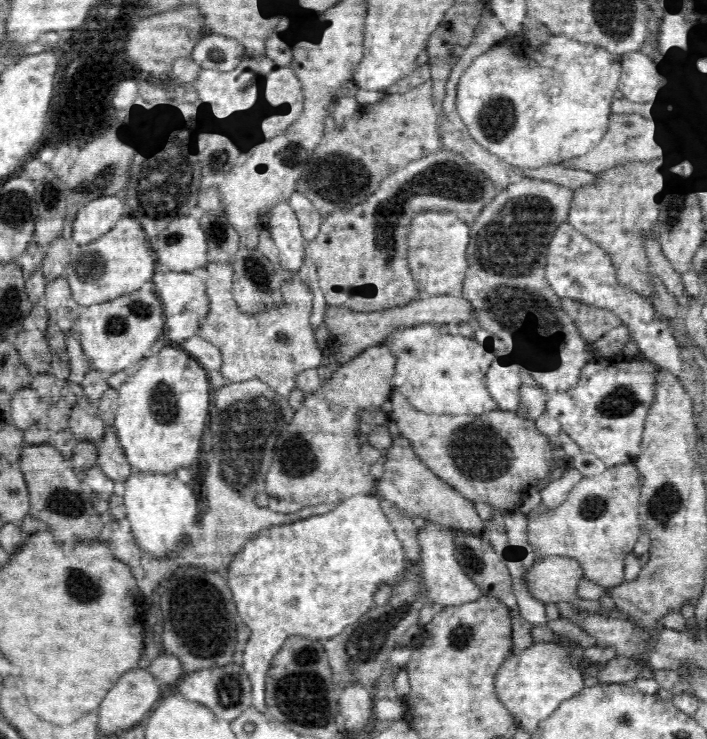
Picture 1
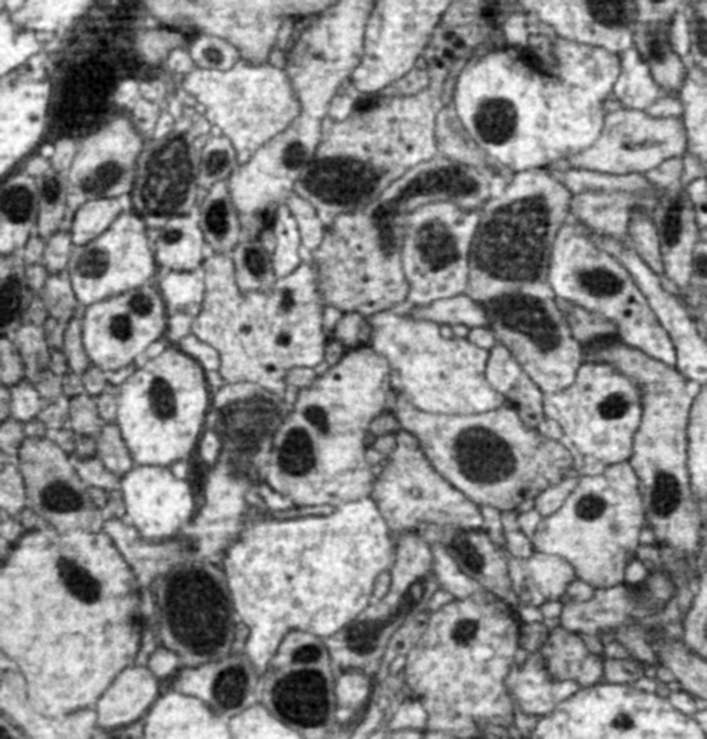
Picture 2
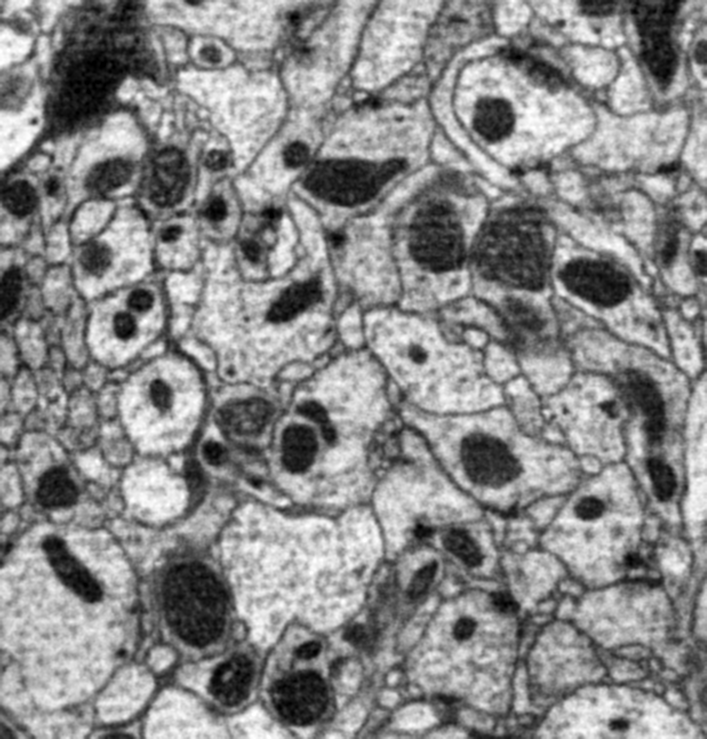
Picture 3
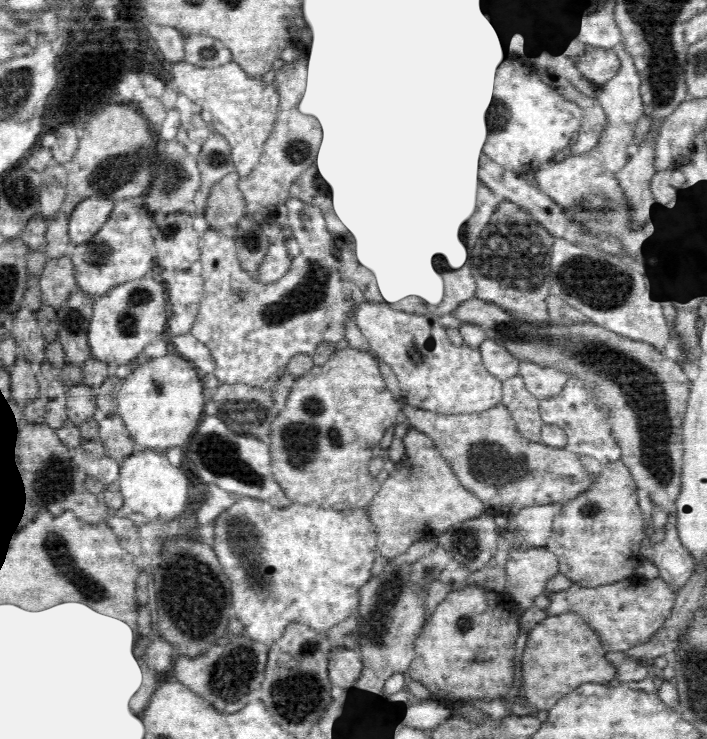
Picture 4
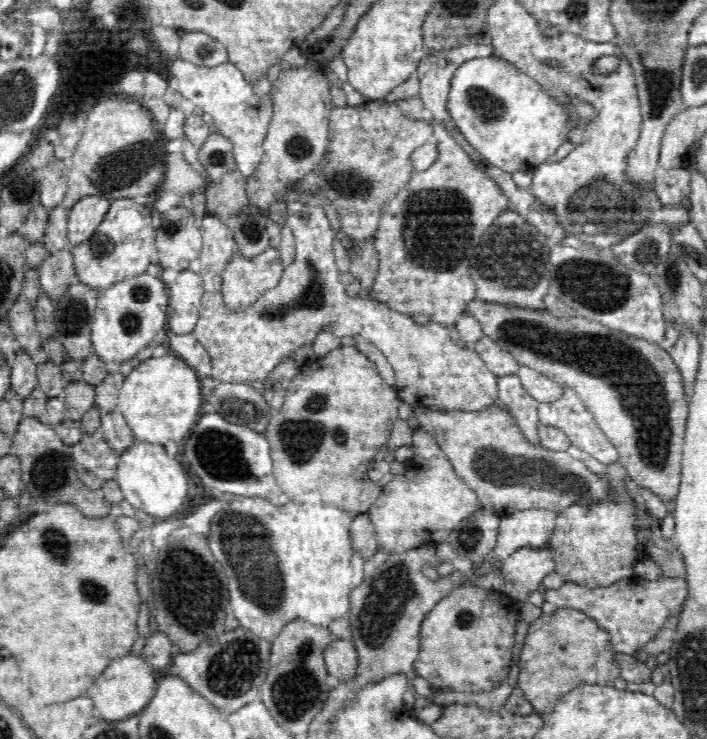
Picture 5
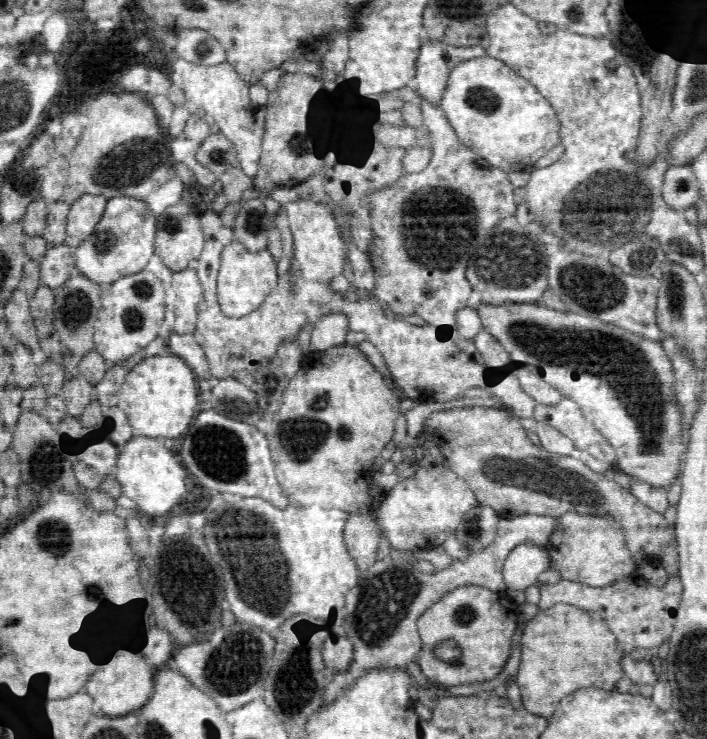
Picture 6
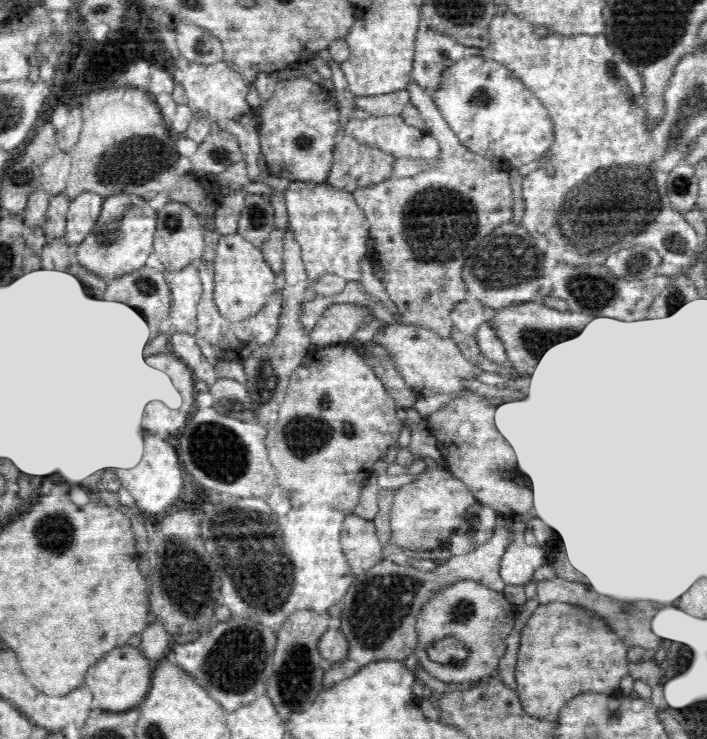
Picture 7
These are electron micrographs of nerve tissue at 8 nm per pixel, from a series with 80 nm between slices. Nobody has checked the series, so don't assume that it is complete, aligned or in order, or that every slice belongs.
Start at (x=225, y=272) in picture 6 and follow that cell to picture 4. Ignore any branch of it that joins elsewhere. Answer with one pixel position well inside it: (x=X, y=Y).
(x=277, y=263)

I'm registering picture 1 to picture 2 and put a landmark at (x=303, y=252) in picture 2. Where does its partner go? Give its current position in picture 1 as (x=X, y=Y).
(x=303, y=252)

